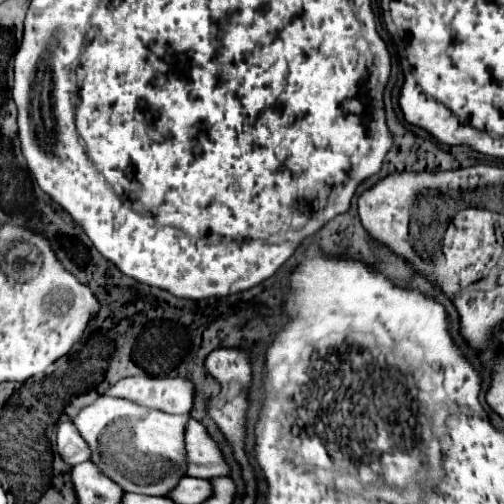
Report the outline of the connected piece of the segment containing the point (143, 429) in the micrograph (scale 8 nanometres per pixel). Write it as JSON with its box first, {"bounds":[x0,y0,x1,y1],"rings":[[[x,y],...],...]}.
{"bounds":[72,397,188,495],"rings":[[[98,397],[72,419],[72,425],[90,447],[90,461],[98,463],[98,469],[124,493],[166,495],[184,477],[184,425],[188,419],[188,415],[168,415],[126,399]]]}

